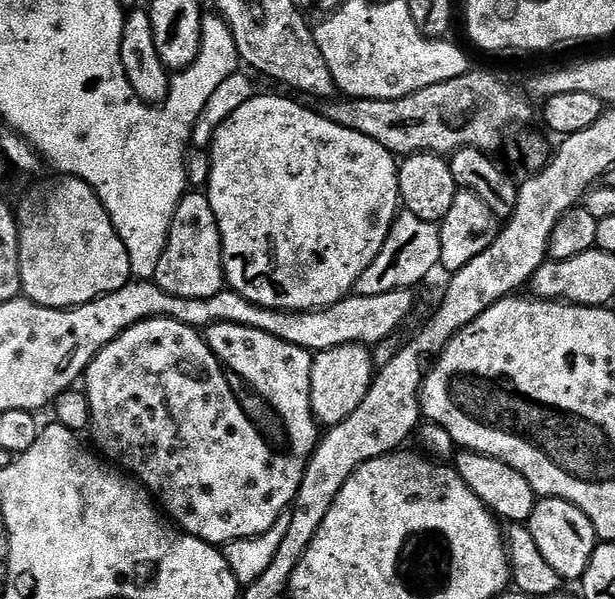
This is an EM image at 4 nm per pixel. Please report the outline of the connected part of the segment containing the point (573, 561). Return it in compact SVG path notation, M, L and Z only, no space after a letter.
M546 496L538 499L535 510L531 510L527 527L531 538L535 538L535 546L539 546L543 559L554 568L555 574L559 574L565 582L580 581L587 570L587 562L591 562L591 554L599 543L595 526L591 526L591 518L587 518L587 514L579 510L579 506L563 498Z

